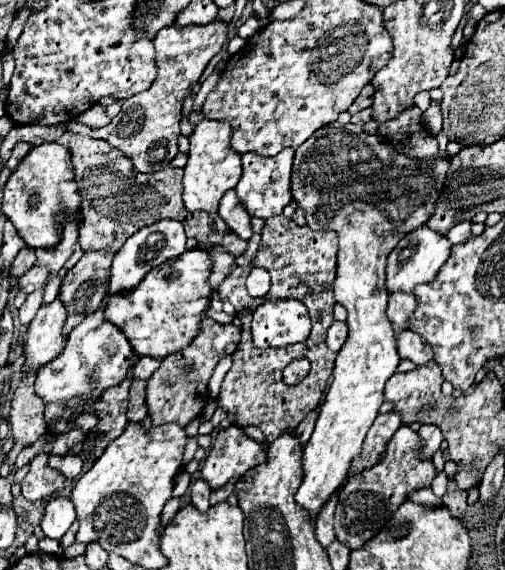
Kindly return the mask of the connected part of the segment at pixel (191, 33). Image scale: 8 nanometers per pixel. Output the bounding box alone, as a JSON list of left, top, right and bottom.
[67,20,227,174]

